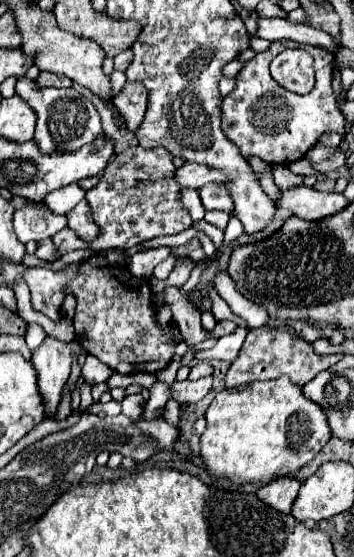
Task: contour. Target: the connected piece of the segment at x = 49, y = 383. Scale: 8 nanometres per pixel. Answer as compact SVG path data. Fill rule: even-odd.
M46 336L44 342L32 352L32 364L38 372L40 394L46 404L46 418L54 420L56 406L60 402L62 388L70 376L72 358L80 356L80 344L60 342L52 336Z

